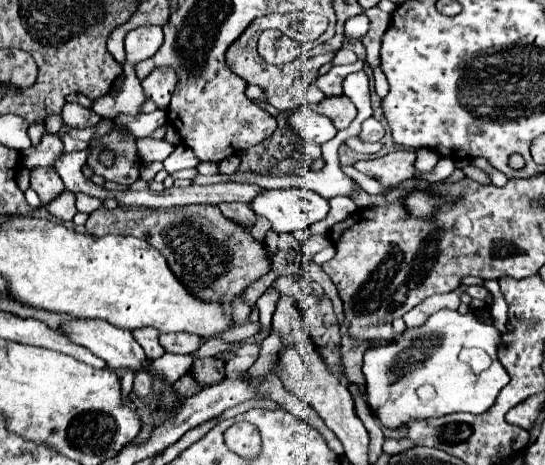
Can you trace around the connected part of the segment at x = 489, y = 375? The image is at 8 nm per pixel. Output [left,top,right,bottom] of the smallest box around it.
[362,308,510,430]

